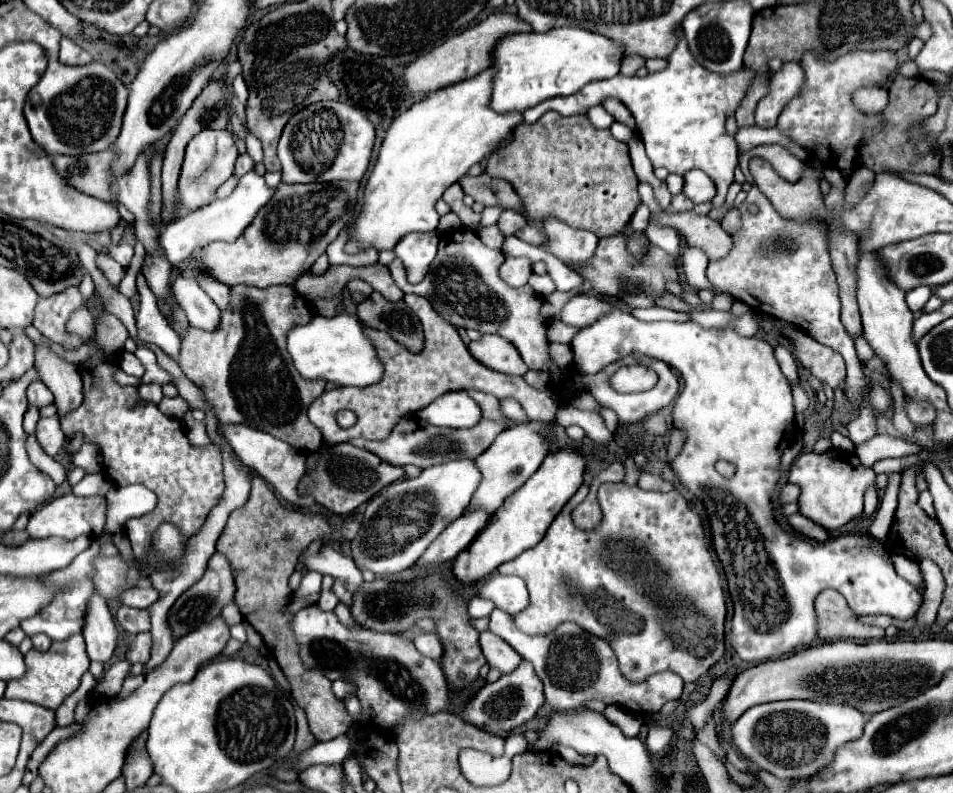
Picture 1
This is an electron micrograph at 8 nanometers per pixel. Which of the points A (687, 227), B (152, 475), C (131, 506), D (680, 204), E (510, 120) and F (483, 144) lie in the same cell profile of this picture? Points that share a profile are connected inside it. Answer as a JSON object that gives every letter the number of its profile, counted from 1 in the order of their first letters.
{"A":1,"B":2,"C":3,"D":4,"E":5,"F":5}

